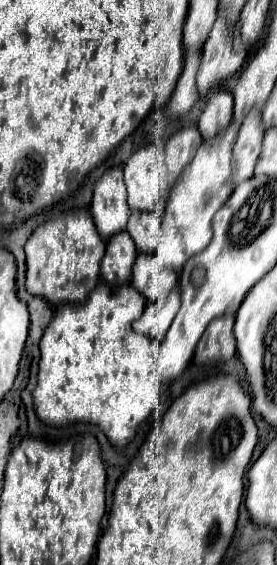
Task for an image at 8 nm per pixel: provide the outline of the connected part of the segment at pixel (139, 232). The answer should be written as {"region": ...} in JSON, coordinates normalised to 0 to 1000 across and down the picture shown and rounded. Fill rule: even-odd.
{"region":[[[473,373],[458,409],[473,412],[473,419],[495,430],[495,441],[509,448],[560,448],[560,441],[574,441],[581,388],[588,384],[567,373],[545,373],[545,377]]]}

